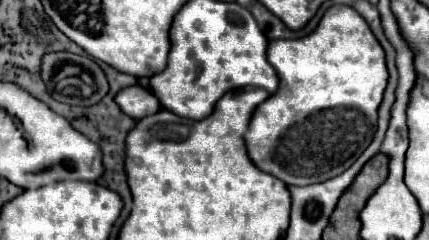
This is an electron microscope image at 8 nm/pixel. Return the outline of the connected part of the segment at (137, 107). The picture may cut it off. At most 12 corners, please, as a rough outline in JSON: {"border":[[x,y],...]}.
{"border":[[142,86],[122,88],[116,104],[134,120],[160,110]]}

